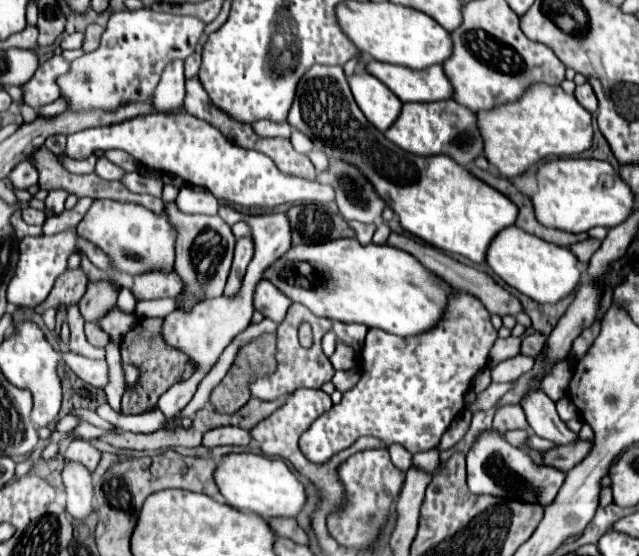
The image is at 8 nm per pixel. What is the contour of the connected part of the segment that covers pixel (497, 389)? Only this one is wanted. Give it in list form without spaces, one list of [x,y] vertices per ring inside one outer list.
[[[492,382],[483,394],[479,394],[477,404],[471,406],[469,410],[471,410],[471,412],[477,412],[477,410],[485,410],[485,408],[494,407],[496,403],[499,402],[500,398],[502,398],[511,388],[513,388],[513,382],[505,384]]]

